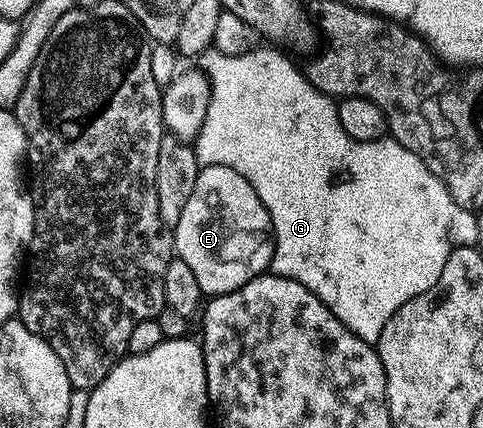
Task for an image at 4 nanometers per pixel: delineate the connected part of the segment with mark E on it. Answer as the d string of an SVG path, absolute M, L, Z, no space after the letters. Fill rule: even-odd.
M206 166L196 176L194 191L182 207L182 219L174 226L174 253L181 257L198 278L201 294L219 295L229 293L254 278L261 276L272 264L273 235L271 217L262 199L237 171L224 166Z

